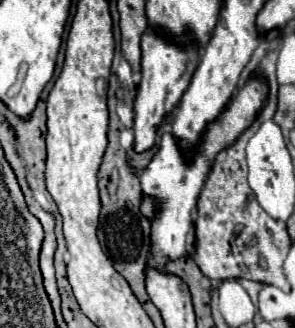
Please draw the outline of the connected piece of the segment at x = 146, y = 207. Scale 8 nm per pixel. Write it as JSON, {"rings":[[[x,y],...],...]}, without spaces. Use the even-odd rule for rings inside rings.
{"rings":[[[142,195],[140,211],[144,213],[144,217],[148,217],[148,221],[152,221],[152,219],[154,219],[154,215],[156,215],[156,203],[154,203],[154,199],[152,199],[152,197],[148,197],[148,195]]]}

